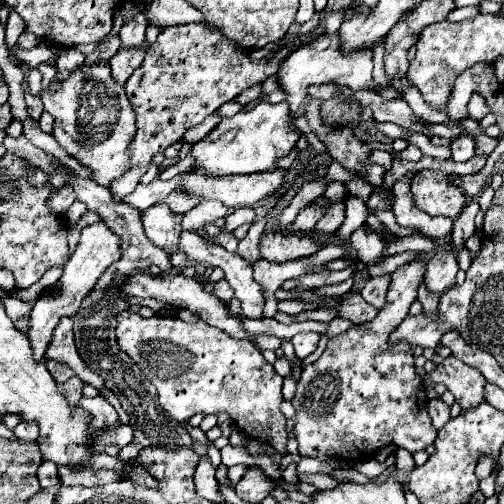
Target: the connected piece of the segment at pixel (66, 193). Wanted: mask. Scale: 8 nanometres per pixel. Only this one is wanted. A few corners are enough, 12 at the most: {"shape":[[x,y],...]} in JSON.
{"shape":[[70,186],[54,192],[50,208],[66,214],[76,194]]}

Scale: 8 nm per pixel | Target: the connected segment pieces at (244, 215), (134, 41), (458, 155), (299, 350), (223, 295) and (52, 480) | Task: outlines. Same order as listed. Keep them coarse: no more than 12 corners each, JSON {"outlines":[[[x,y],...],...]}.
{"outlines":[[[240,208],[226,216],[222,230],[234,232],[252,222],[252,208]],[[142,12],[124,20],[122,46],[142,44],[148,18]],[[468,134],[452,140],[452,158],[468,162],[474,140]],[[296,334],[292,338],[298,358],[318,348],[320,334]],[[226,278],[214,284],[214,294],[226,304],[234,298],[234,290]],[[43,461],[37,477],[42,487],[59,481],[58,466]]]}

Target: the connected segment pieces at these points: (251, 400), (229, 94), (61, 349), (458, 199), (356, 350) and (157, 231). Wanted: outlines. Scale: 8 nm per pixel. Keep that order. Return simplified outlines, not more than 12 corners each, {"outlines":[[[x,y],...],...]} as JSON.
{"outlines":[[[118,314],[176,422],[224,410],[286,454],[282,376],[204,322]],[[162,28],[126,82],[134,192],[154,154],[276,74],[222,32]],[[62,318],[46,360],[68,364],[82,382],[102,388],[102,378],[82,364],[74,324]],[[440,172],[412,180],[416,208],[458,216],[466,196]],[[424,262],[330,338],[292,398],[300,456],[434,444],[408,342]],[[166,204],[142,212],[146,236],[166,252],[178,244],[182,216]]]}

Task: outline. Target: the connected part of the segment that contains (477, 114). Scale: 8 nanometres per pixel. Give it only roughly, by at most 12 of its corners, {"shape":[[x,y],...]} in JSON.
{"shape":[[472,96],[468,112],[474,120],[488,114],[482,96]]}

